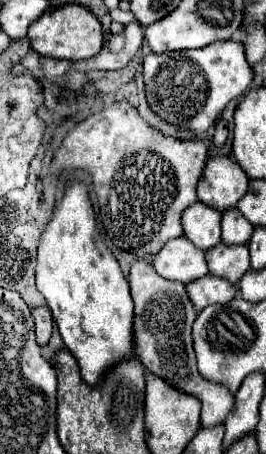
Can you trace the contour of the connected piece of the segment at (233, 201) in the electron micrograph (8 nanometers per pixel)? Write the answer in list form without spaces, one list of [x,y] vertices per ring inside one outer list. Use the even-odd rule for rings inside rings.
[[[213,156],[203,168],[203,176],[197,182],[197,198],[223,212],[237,206],[241,196],[247,192],[249,178],[237,166],[233,156]]]

